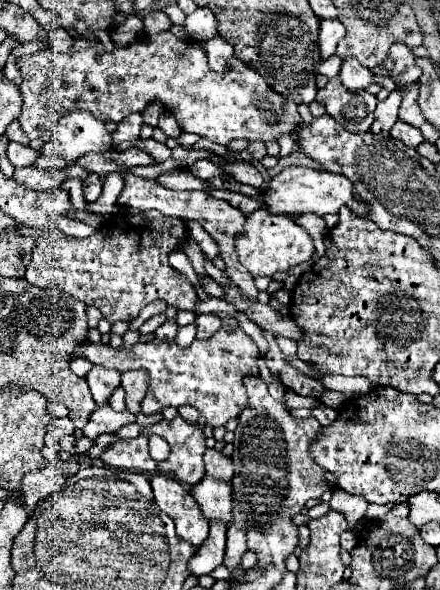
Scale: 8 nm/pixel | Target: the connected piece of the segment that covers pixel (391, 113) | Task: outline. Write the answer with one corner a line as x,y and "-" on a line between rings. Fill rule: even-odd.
395,89
393,93
389,93
389,97
381,103
377,103
377,109
375,109
375,123
371,127
373,133
389,133
389,129
393,127
393,123
397,121
397,109
399,109
399,103
401,103
401,95
405,91

